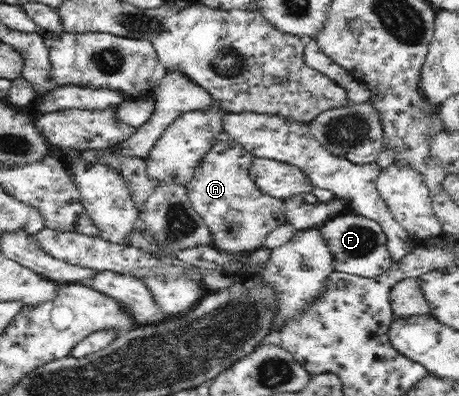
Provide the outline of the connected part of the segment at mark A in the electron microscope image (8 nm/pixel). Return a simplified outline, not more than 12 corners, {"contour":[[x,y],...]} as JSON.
{"contour":[[224,129],[185,186],[233,254],[264,248],[288,222],[261,191],[255,157]]}

